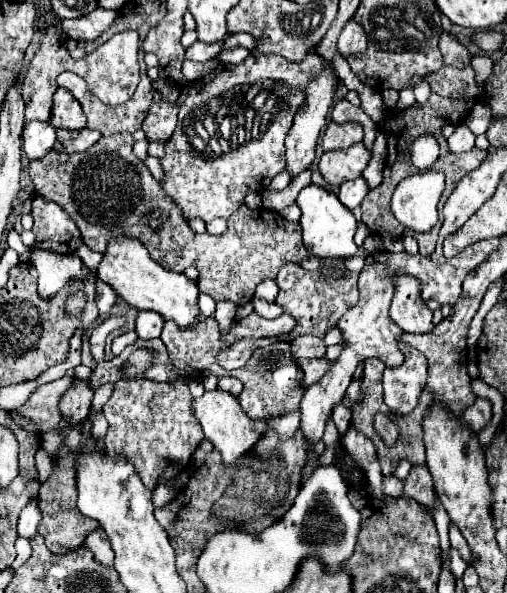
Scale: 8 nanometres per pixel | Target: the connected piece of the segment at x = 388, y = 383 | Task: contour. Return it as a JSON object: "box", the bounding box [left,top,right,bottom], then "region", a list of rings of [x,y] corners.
{"box":[382,338,426,414],"region":[[[398,338],[398,348],[404,352],[406,360],[398,368],[386,370],[382,376],[384,402],[396,414],[408,414],[418,404],[418,396],[426,384],[426,358],[422,352]]]}

